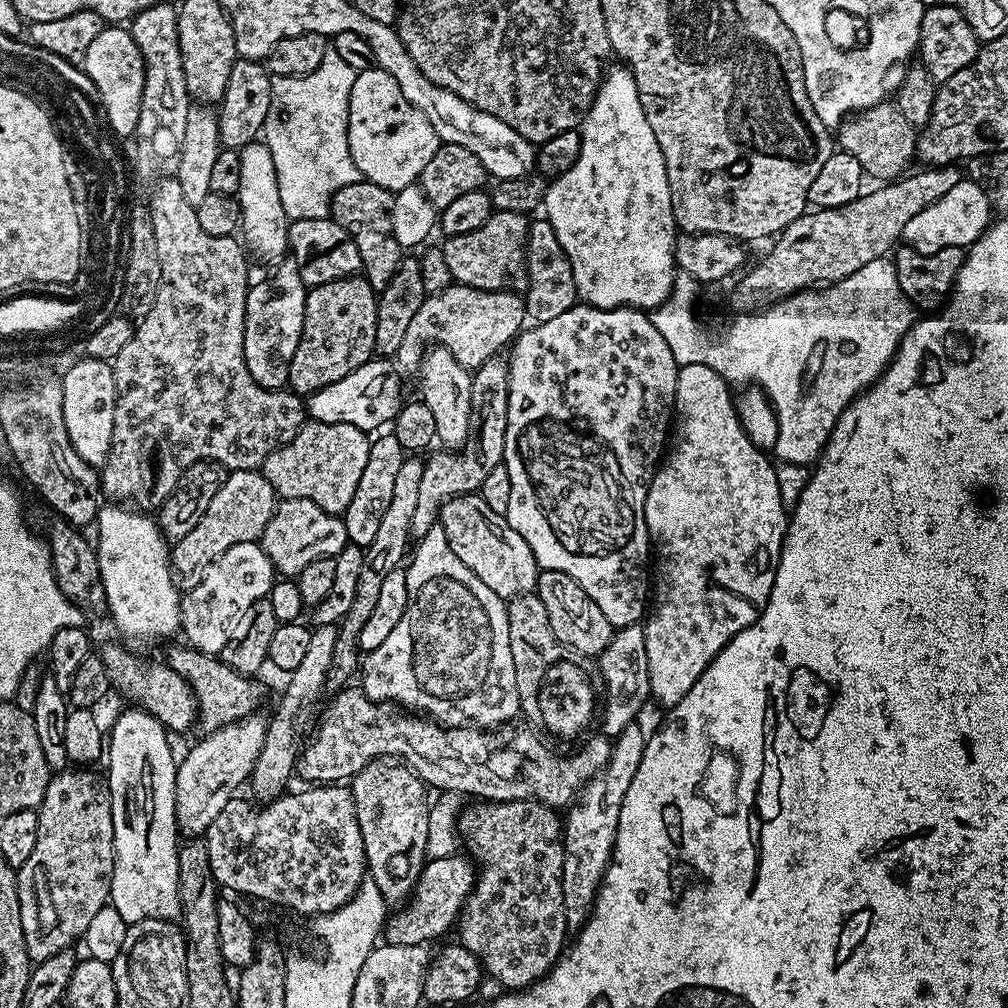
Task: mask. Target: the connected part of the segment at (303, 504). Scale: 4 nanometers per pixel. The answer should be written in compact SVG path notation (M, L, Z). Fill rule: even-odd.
M302 498L281 499L270 522L266 522L258 543L281 577L295 578L310 566L310 562L336 557L348 545L348 535L343 519L322 510L322 506L314 506L314 502Z

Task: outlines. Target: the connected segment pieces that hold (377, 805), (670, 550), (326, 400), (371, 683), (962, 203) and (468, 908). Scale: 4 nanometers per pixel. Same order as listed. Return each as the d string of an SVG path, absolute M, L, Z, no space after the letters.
M373 762L362 768L350 781L354 798L354 810L358 814L358 830L362 830L362 842L368 859L370 878L375 881L385 901L400 906L411 897L420 882L420 875L426 863L425 852L428 840L428 809L430 792L423 780L411 768L400 762Z
M691 364L690 366L679 366L678 382L676 383L676 406L674 409L674 440L677 444L663 457L662 463L652 475L652 481L646 494L646 530L651 547L654 549L654 603L650 608L650 615L643 625L644 637L646 638L646 658L650 666L650 690L651 699L657 700L664 707L670 710L686 694L690 694L690 686L698 682L698 678L710 666L710 662L746 626L753 624L760 612L768 604L768 599L774 586L774 578L780 561L780 551L784 545L784 533L788 530L789 513L784 512L784 500L780 497L780 480L772 469L773 461L767 460L765 453L757 448L756 443L746 434L746 430L740 424L740 416L736 413L734 403L734 392L727 380L719 376L710 366L705 364Z
M391 359L367 360L358 366L358 370L346 374L346 378L338 378L338 382L311 393L306 400L307 415L323 424L345 424L369 434L375 433L380 430L375 428L391 425L396 419L402 403L400 379L401 373Z
M441 526L431 528L415 545L414 551L406 564L406 590L408 591L408 601L402 618L398 618L398 626L394 626L394 630L390 630L390 635L382 641L382 646L378 646L378 650L369 652L363 657L364 684L362 683L362 691L364 695L377 702L393 700L396 704L405 704L408 707L405 709L427 714L435 723L450 728L475 726L481 730L495 730L515 721L512 719L515 716L519 717L521 711L516 679L514 678L514 658L510 650L510 622L508 621L508 609L505 601L490 590L489 586L486 586L482 579L474 574L473 570L467 569L465 563L454 554L453 550L450 550L450 542L446 540L446 531Z
M962 178L954 190L942 194L938 202L926 206L915 218L906 222L906 230L902 237L905 245L917 248L919 252L937 252L946 246L958 246L967 249L989 227L988 212L990 205L986 194L975 180Z
M536 800L480 802L476 812L465 811L459 817L459 835L478 865L478 879L464 903L458 921L459 943L480 959L480 966L493 976L504 990L531 988L545 979L565 951L564 935L570 932L564 913L562 870L564 869L564 841L562 820L557 809Z

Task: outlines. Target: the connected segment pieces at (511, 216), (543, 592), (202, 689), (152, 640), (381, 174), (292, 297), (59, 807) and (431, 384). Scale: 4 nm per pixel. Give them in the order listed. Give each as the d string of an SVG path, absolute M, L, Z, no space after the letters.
M493 211L490 218L486 218L486 222L482 222L482 226L478 226L478 230L470 230L470 234L458 234L457 236L449 236L443 241L442 247L444 257L446 258L446 266L450 266L450 274L453 281L458 284L465 284L471 288L478 290L486 290L487 292L519 292L527 293L528 290L528 226L530 220L528 216L522 214L514 214L513 212L497 212Z
M558 570L541 571L534 592L542 598L542 606L546 606L546 618L550 618L550 630L554 630L554 638L558 638L560 644L584 658L599 657L606 650L606 646L612 641L612 623L608 621L606 614L602 614L602 610L598 610L586 590L582 590L582 586L578 586L578 582L570 578L570 574L562 574Z
M191 646L183 647L170 649L166 662L192 687L192 692L196 695L198 724L199 727L204 727L205 733L215 732L217 728L232 724L235 720L243 720L259 709L256 707L259 706L264 692L256 678L243 672L235 672L215 655L198 652Z
M106 504L97 512L94 528L98 530L94 546L99 558L106 612L112 615L120 631L119 639L126 642L129 649L137 650L152 648L159 640L177 635L182 598L172 574L169 543L155 519L122 504Z
M373 66L364 71L357 71L354 78L354 90L350 90L348 107L348 145L350 154L358 166L361 177L395 194L406 186L417 183L430 158L439 150L442 141L436 135L434 126L422 115L398 90L398 82L390 78L380 67Z
M281 259L272 284L253 283L246 298L246 318L244 319L244 357L246 366L254 378L269 390L280 390L287 385L290 374L290 362L298 342L302 338L304 311L308 289L300 277L300 268L295 259Z
M72 766L67 770L60 770L51 777L49 786L46 788L45 797L42 798L42 802L38 809L40 817L38 818L38 842L34 842L34 851L31 852L30 858L26 858L26 862L22 862L22 866L18 869L16 877L18 878L18 902L22 902L22 934L26 934L26 950L30 954L30 958L34 962L39 962L50 958L54 954L58 954L62 949L69 948L83 937L84 931L90 926L90 921L94 919L94 914L98 914L98 910L102 910L109 903L110 897L112 895L112 875L114 874L114 858L116 857L116 851L114 850L114 818L112 817L112 799L110 798L110 790L108 789L108 781L103 775L100 776L96 772L90 772L94 770L89 770L84 766Z
M433 346L420 362L418 379L419 395L434 413L437 441L448 450L463 449L472 430L472 372L463 368L450 350Z

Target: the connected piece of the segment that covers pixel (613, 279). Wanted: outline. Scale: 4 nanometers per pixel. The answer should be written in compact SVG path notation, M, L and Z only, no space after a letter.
M627 66L620 68L609 67L603 73L600 81L600 89L596 92L594 102L590 110L584 116L584 123L578 131L582 138L582 150L578 154L578 162L566 170L566 174L555 177L544 191L544 202L542 205L543 215L554 226L554 234L558 234L558 242L562 242L562 250L566 250L566 258L570 258L570 266L574 270L574 286L577 297L583 303L593 304L596 308L639 308L651 310L658 307L670 293L672 283L676 281L676 238L678 229L676 219L672 213L670 202L670 182L666 174L666 162L662 158L662 150L658 146L658 138L654 138L654 130L650 130L650 122L646 122L646 114L642 110L642 102L638 94L638 86L634 82L632 72Z

